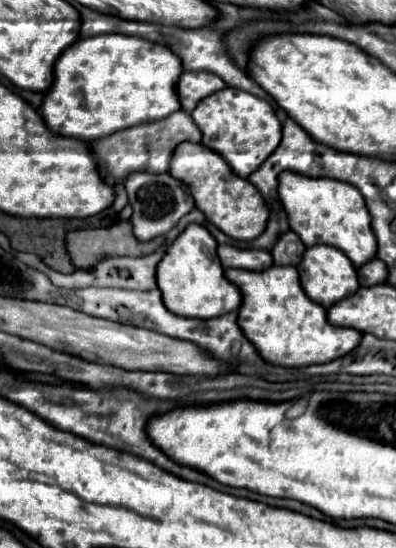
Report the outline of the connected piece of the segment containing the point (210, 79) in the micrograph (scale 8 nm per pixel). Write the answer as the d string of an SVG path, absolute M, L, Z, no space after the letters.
M183 73L177 85L181 109L191 113L197 103L221 89L225 89L225 81L221 77L215 77L213 73Z

